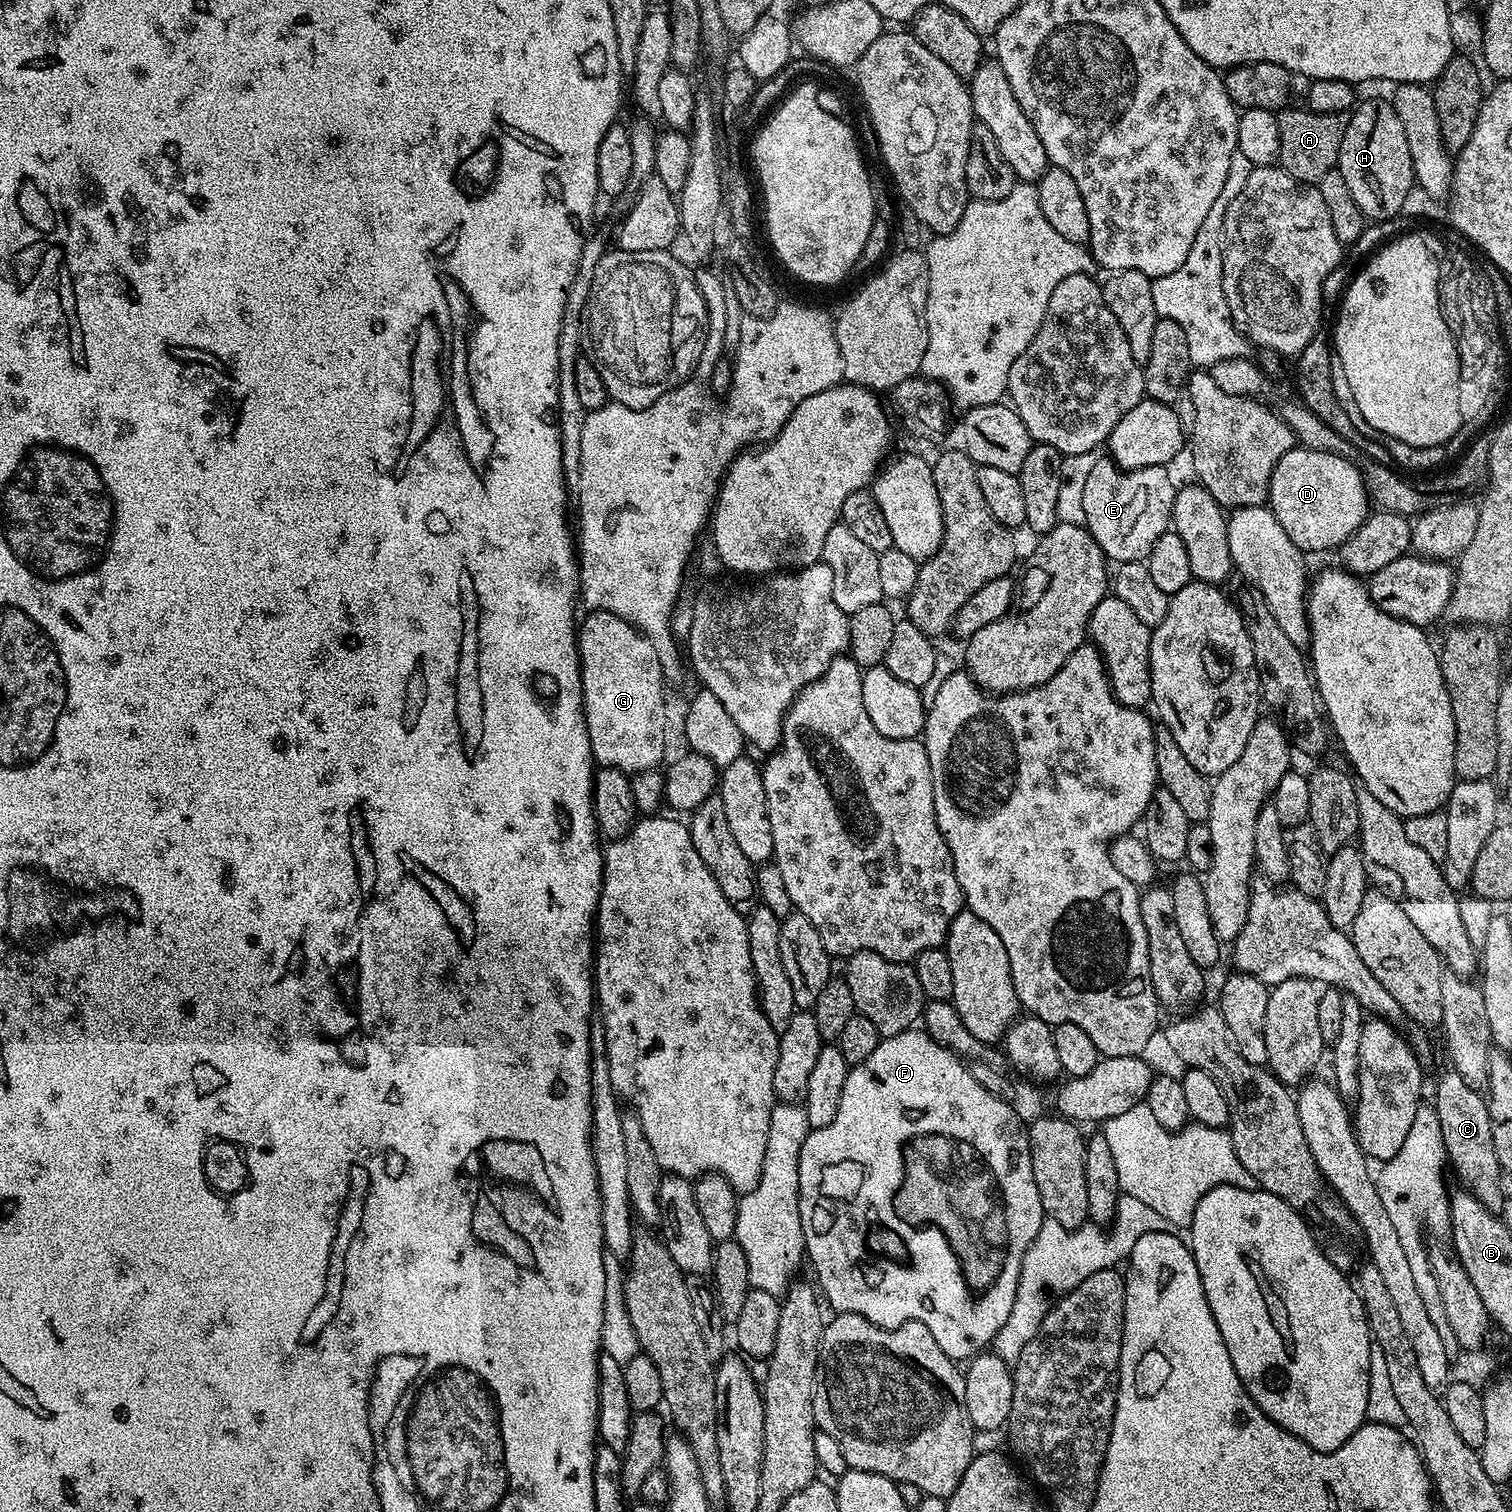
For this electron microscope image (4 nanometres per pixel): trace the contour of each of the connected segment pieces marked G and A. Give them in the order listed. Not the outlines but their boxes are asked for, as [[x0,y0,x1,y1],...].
[[578,610,668,774],[1277,106,1348,185]]

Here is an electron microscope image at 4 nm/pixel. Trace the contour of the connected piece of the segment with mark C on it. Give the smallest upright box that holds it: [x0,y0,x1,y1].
[1434,1070,1504,1213]

